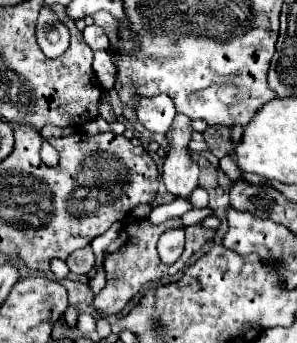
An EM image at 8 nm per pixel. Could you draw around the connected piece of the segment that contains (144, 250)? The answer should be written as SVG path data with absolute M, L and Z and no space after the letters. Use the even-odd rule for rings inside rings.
M138 219L138 221L132 221L128 223L120 235L112 241L112 245L106 249L104 253L104 269L106 269L106 287L97 295L95 295L93 303L97 312L101 316L116 315L120 313L126 303L130 301L130 297L134 297L146 283L150 281L156 281L156 279L162 279L162 277L168 277L168 275L174 275L176 271L180 271L186 261L204 247L206 241L210 241L214 237L214 231L212 229L206 229L202 225L190 225L186 227L180 219L168 219L166 223L162 225L150 225L146 219ZM176 227L182 227L184 233L186 233L186 247L184 247L184 253L182 257L172 263L172 265L166 265L160 261L160 255L158 255L158 249L156 249L156 243L160 239L162 233L166 233L168 229L176 229Z

